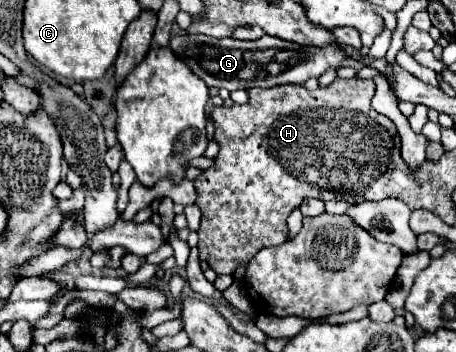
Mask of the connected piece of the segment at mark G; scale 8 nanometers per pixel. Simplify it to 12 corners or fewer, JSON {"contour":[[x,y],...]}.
{"contour":[[264,34],[176,36],[174,54],[206,86],[302,84],[346,58],[334,44]]}

